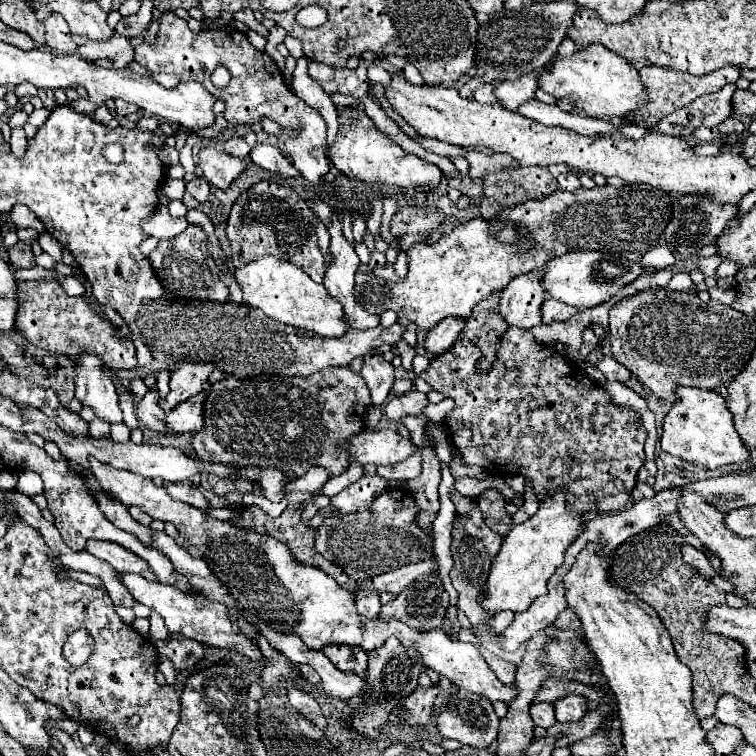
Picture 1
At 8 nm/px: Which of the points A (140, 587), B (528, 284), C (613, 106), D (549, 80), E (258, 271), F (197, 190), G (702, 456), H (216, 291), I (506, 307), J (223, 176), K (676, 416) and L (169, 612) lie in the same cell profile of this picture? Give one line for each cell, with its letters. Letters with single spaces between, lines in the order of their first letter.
A L
B I
C D
E
F
G K
H
J

